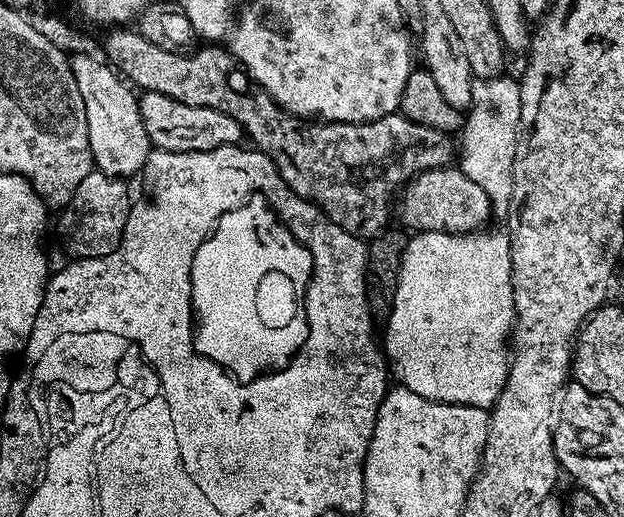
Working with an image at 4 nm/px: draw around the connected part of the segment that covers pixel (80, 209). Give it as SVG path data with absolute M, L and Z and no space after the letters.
M92 171L81 179L77 191L70 203L62 206L59 217L59 233L67 240L67 249L72 258L104 257L121 243L125 231L125 219L133 204L133 196L127 190L128 182L121 177L110 177L98 171Z

